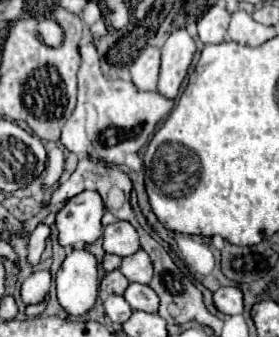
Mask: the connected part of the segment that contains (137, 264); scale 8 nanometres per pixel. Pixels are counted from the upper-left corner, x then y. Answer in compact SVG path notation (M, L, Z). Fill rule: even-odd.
M138 250L126 258L122 258L120 272L128 282L138 282L138 284L150 284L152 278L152 262L144 250Z

